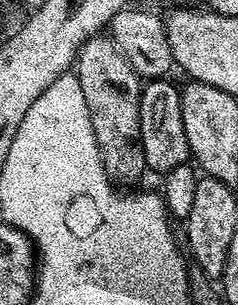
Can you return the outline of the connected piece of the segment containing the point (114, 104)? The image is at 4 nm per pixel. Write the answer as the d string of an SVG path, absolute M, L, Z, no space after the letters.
M100 35L91 37L79 48L77 76L81 91L85 91L85 103L89 107L89 119L93 123L93 135L99 144L105 171L111 176L112 182L120 186L138 186L135 184L142 179L143 173L148 172L141 143L143 85L139 74L133 71L129 59L114 38Z

